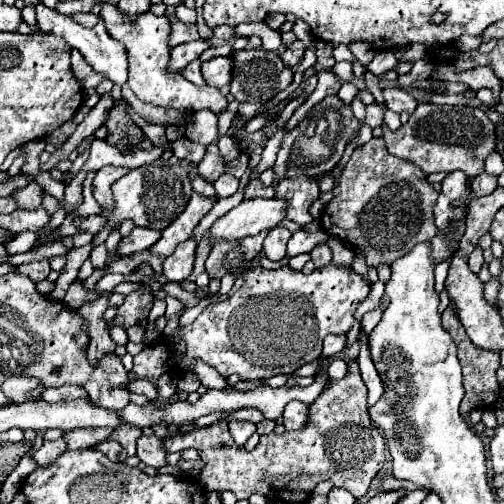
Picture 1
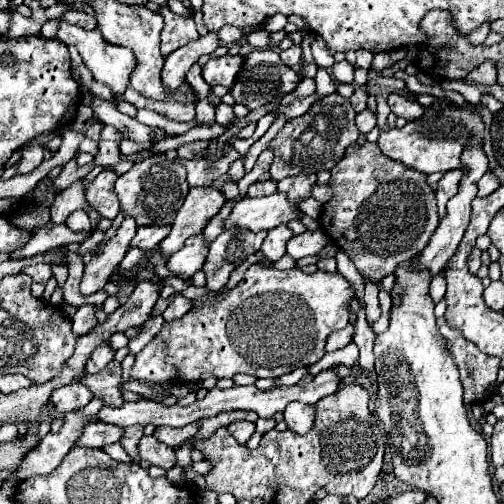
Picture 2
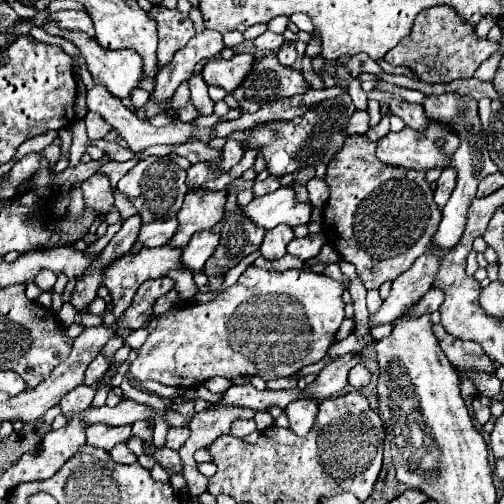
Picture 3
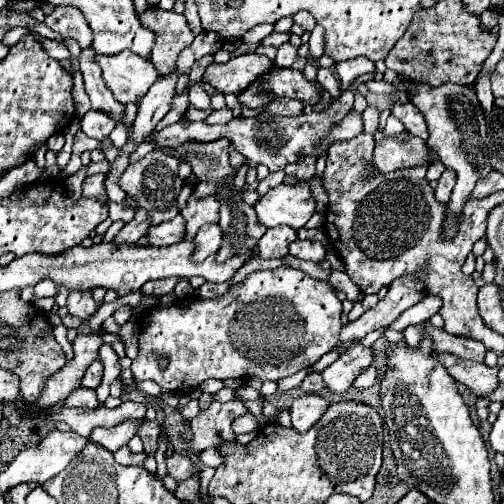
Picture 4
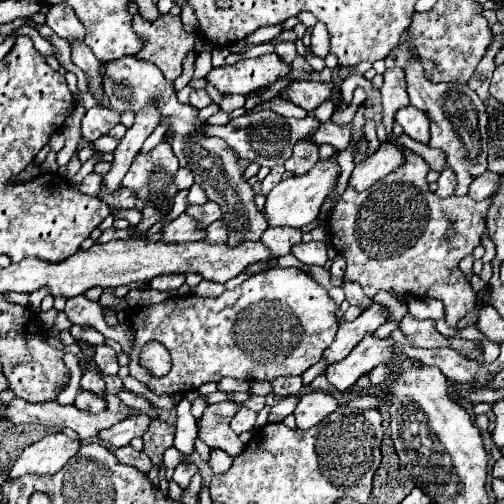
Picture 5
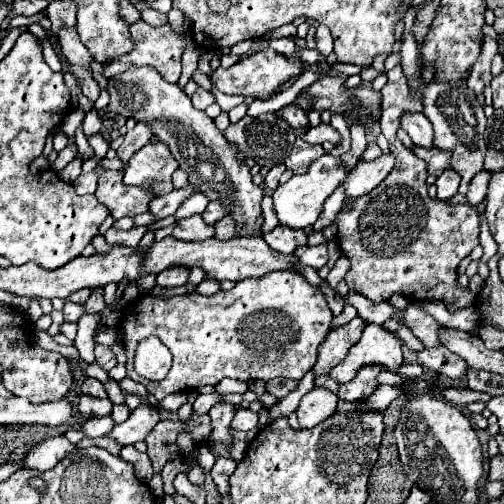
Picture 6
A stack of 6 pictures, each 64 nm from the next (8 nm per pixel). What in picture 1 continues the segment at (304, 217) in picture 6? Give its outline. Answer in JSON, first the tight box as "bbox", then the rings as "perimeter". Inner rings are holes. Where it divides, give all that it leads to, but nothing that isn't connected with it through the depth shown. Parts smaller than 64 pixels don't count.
{"bbox":[210,198,284,244],"perimeter":[[[280,198],[242,200],[214,222],[210,228],[210,240],[212,244],[220,240],[242,240],[244,236],[256,236],[262,230],[270,230],[284,218],[284,208],[284,200]]]}

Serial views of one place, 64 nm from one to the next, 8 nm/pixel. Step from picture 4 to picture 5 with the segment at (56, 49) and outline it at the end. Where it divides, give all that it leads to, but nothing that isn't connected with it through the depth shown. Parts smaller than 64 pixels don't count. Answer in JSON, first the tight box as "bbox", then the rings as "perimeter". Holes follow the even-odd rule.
{"bbox":[16,24,56,57],"perimeter":[[[24,24],[24,26],[20,26],[20,28],[16,30],[16,34],[26,34],[26,36],[31,37],[34,47],[43,56],[56,57],[56,52],[53,45],[44,39],[36,29],[32,28],[32,26],[26,26],[26,24]]]}

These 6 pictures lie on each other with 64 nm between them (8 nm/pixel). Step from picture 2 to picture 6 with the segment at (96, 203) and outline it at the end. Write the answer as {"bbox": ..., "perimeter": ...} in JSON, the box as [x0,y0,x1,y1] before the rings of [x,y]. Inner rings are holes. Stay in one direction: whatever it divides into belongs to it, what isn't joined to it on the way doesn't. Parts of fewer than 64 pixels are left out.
{"bbox":[72,172,98,194],"perimeter":[[[90,172],[90,174],[78,176],[72,184],[74,184],[78,194],[94,194],[96,192],[96,184],[98,184],[98,174]]]}

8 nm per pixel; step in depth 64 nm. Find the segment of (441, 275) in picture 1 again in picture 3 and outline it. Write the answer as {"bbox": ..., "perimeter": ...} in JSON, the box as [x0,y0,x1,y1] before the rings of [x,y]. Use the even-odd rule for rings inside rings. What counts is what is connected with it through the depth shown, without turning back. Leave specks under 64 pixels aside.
{"bbox":[412,286,444,316],"perimeter":[[[432,286],[422,298],[420,298],[420,302],[416,304],[416,308],[412,310],[416,316],[420,316],[420,314],[424,314],[424,312],[434,312],[434,310],[438,310],[438,306],[444,302],[444,292],[440,292],[440,288],[436,288],[436,286]]]}

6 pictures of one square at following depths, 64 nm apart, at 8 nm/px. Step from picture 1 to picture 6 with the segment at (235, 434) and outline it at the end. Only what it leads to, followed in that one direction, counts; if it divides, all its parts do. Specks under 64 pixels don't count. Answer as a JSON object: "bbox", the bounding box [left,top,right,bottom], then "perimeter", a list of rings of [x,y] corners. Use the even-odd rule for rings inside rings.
{"bbox":[232,408,258,430],"perimeter":[[[238,408],[236,416],[232,418],[232,430],[252,430],[258,426],[258,414],[250,408]]]}

